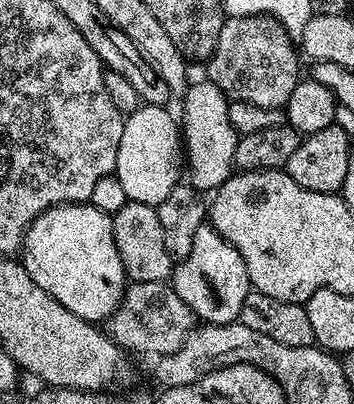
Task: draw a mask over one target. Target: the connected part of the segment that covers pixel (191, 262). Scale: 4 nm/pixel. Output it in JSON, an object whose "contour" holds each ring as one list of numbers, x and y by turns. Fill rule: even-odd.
{"contour":[[206,221,195,229,191,253,174,266,171,285,183,301,193,310,194,316,205,323,236,323,241,318,243,301,251,290,247,265,237,250]]}

